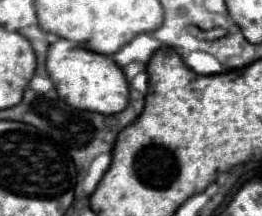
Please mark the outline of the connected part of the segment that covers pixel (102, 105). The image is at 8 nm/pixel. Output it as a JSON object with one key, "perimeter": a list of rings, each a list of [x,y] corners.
{"perimeter":[[[58,39],[48,49],[46,59],[48,75],[58,91],[58,97],[66,101],[70,107],[80,111],[94,111],[102,115],[114,115],[126,109],[128,105],[128,81],[122,69],[108,55],[98,55],[80,47],[70,45],[66,39]]]}

